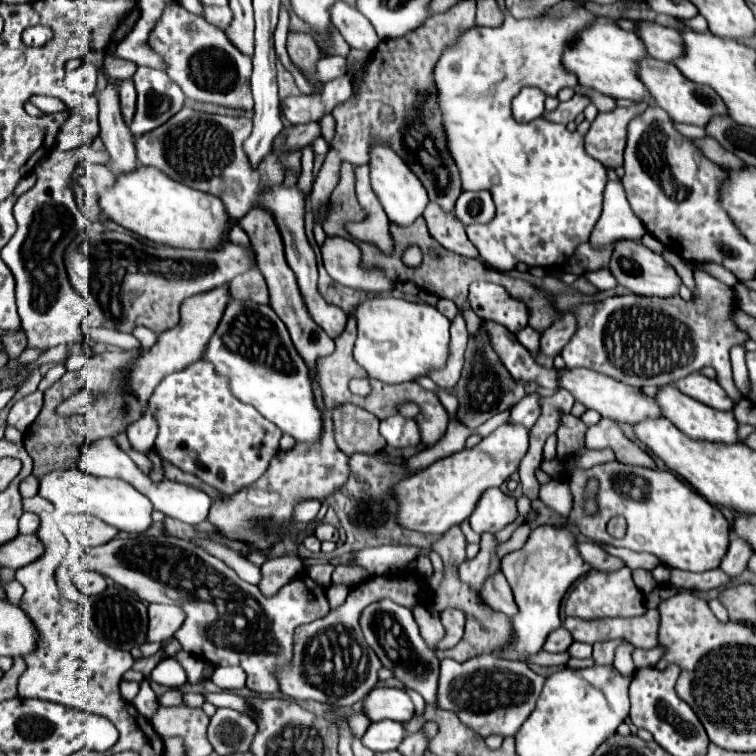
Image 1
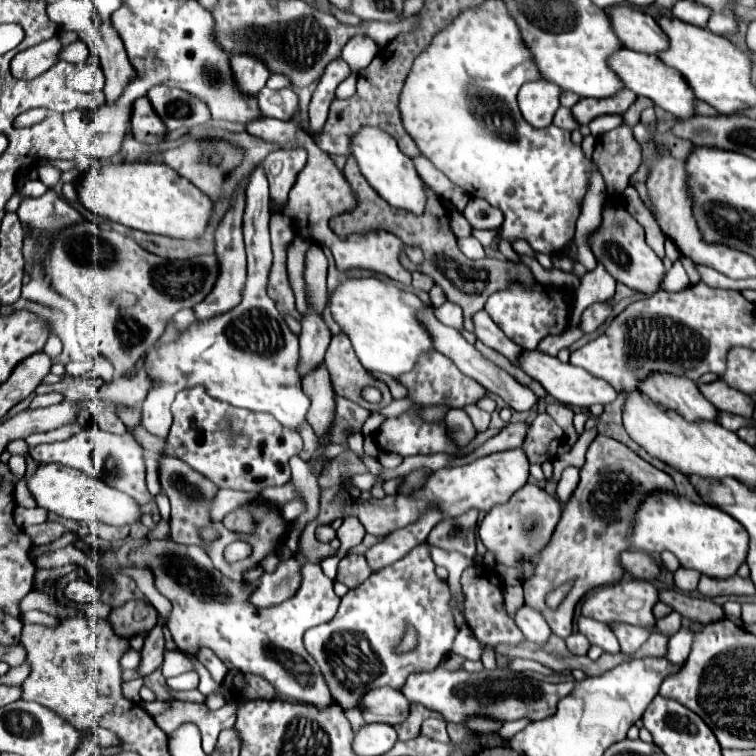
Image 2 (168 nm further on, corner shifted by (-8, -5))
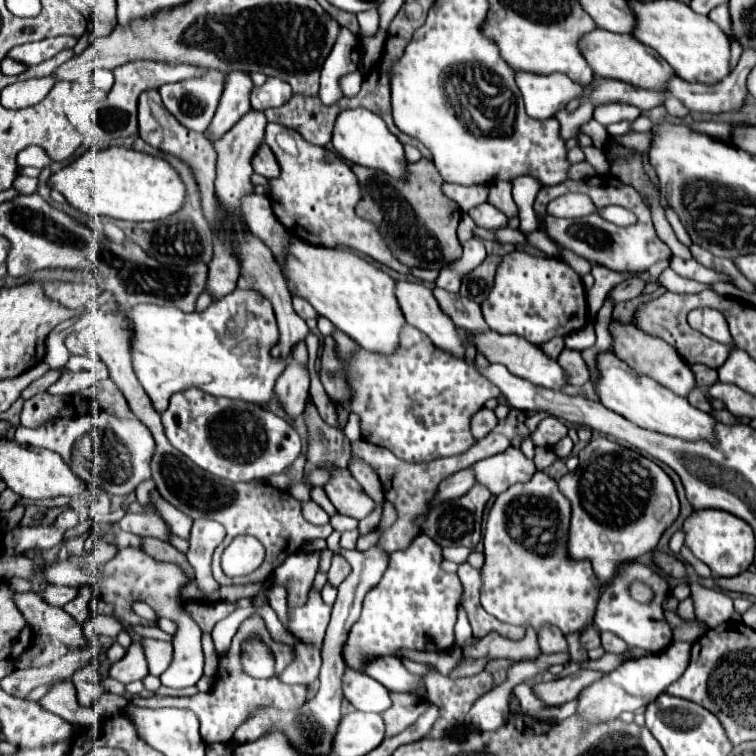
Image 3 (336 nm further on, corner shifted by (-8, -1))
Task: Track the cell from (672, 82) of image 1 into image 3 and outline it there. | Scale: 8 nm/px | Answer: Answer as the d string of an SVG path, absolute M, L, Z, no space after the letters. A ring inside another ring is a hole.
M596 27L580 37L578 49L596 75L618 79L618 81L628 81L630 85L636 85L636 87L664 91L668 79L674 75L672 67L654 49L640 43L634 35L628 35L628 33L610 33L610 31Z

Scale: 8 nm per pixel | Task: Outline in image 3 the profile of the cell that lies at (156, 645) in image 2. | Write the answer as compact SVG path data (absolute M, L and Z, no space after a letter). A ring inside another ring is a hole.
M134 641L126 651L126 655L110 665L108 675L124 685L144 679L148 675L148 665L144 661L144 651L140 649L140 641Z

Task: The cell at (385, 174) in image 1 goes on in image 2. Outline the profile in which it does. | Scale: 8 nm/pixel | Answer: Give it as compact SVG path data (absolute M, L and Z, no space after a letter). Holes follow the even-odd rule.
M364 127L360 133L356 133L356 137L352 137L352 155L356 157L366 181L374 187L374 191L384 201L388 201L392 207L412 213L416 217L420 217L420 213L424 213L424 207L428 201L426 185L420 179L412 159L406 157L398 149L396 141L388 133L376 129L376 127Z

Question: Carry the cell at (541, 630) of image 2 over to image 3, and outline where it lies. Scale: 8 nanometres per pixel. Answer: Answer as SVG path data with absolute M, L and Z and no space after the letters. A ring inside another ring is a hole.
M544 627L538 633L538 643L542 653L568 653L568 643L566 637L560 633L556 627Z

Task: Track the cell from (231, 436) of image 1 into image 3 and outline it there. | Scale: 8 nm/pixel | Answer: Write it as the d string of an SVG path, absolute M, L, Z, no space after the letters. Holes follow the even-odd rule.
M200 389L174 393L168 409L162 413L162 425L168 441L180 453L200 469L228 481L268 479L284 471L300 455L302 447L294 427L266 407L240 399L214 397Z

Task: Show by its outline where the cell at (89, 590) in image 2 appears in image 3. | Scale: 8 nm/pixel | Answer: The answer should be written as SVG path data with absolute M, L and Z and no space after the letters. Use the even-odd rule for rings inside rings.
M48 585L40 597L48 603L48 605L54 605L54 607L64 607L68 601L72 601L76 597L78 589L68 589L68 587L56 587L56 585Z

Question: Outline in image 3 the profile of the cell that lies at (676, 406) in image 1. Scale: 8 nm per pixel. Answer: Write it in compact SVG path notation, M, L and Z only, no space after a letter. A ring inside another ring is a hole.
M610 319L608 331L610 331L612 341L614 341L614 353L622 361L632 365L636 371L652 377L654 381L658 381L660 385L668 387L670 391L674 391L676 395L682 395L682 397L686 397L688 391L696 385L688 363L684 363L682 357L676 353L676 349L672 345L668 345L666 341L642 331L640 327L632 325L632 323L622 323L622 321L616 321L616 319Z

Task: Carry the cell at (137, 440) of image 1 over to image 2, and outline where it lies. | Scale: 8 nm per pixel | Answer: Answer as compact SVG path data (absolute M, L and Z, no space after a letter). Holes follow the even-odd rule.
M262 161L250 171L244 195L246 209L242 233L248 255L248 281L242 303L232 311L214 317L214 321L190 325L174 343L162 345L146 355L146 371L156 381L156 385L142 403L140 425L154 437L168 437L172 425L172 399L180 389L192 385L204 385L212 397L234 407L272 413L284 427L292 431L296 431L306 421L310 399L302 389L302 379L298 373L298 337L290 331L290 327L278 313L276 303L266 293L272 249L268 235L268 179Z

